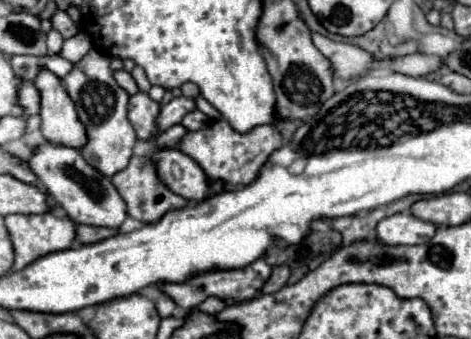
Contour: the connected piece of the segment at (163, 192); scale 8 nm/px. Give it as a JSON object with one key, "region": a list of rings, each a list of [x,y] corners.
{"region":[[[133,156],[129,166],[125,170],[121,170],[119,174],[115,174],[113,178],[113,184],[115,188],[119,190],[119,194],[123,196],[125,204],[127,204],[127,214],[135,220],[141,220],[141,222],[157,222],[167,210],[175,210],[175,208],[183,208],[183,206],[189,206],[193,202],[185,200],[183,196],[171,192],[157,176],[157,170],[151,162],[149,156]]]}

